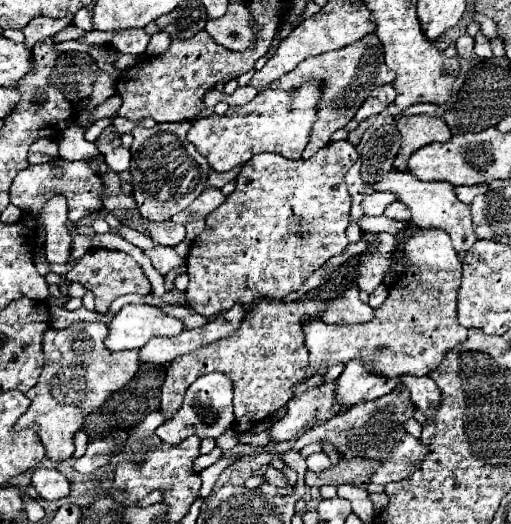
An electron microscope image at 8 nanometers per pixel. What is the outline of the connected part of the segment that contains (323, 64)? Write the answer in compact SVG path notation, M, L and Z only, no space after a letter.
M368 34L344 48L330 50L330 52L304 60L294 72L288 72L280 80L276 80L276 84L272 84L272 88L292 90L292 88L304 84L308 78L316 78L316 80L324 82L324 98L318 108L318 120L316 120L316 126L312 128L310 142L308 142L306 150L302 152L304 160L310 158L318 148L326 146L330 142L330 136L334 130L344 128L344 124L348 124L348 120L352 120L352 116L356 114L360 104L364 104L364 100L370 96L372 88L392 84L394 72L384 64L384 50L382 50L380 40L374 34Z

